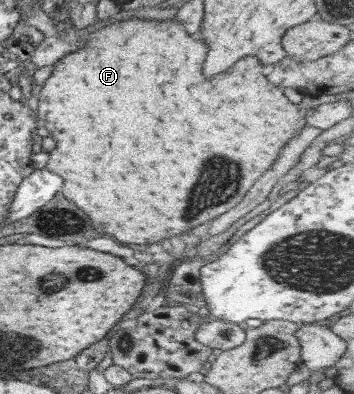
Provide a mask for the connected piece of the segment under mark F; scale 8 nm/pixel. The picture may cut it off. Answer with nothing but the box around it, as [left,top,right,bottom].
[36,17,309,245]

